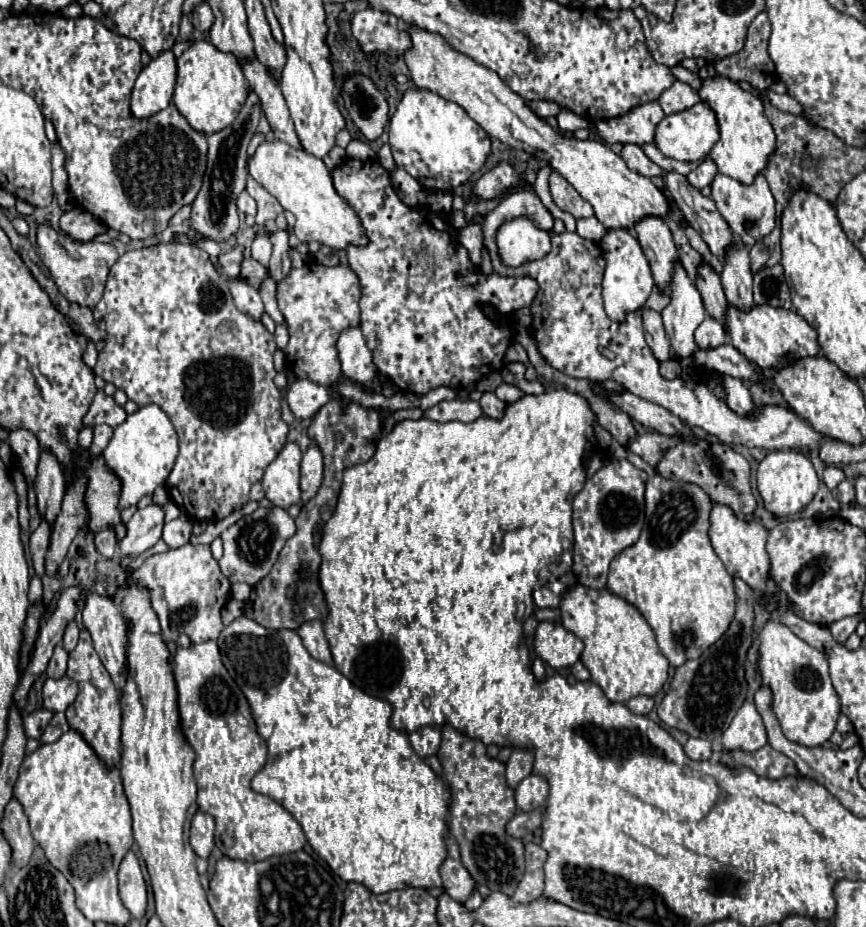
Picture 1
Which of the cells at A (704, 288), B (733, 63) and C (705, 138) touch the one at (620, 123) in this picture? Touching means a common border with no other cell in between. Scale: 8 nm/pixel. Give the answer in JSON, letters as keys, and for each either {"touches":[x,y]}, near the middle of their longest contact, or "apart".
{"A":"apart","B":"apart","C":{"touches":[656,127]}}

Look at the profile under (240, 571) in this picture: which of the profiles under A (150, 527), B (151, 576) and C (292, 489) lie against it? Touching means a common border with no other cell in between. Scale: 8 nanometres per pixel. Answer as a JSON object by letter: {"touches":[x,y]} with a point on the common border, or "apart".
{"A":"apart","B":{"touches":[220,567]},"C":{"touches":[280,506]}}

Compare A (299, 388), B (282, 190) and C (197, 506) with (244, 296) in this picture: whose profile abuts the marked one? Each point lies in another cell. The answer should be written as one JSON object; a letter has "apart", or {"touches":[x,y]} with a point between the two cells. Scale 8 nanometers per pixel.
{"A":"apart","B":"apart","C":{"touches":[236,305]}}

